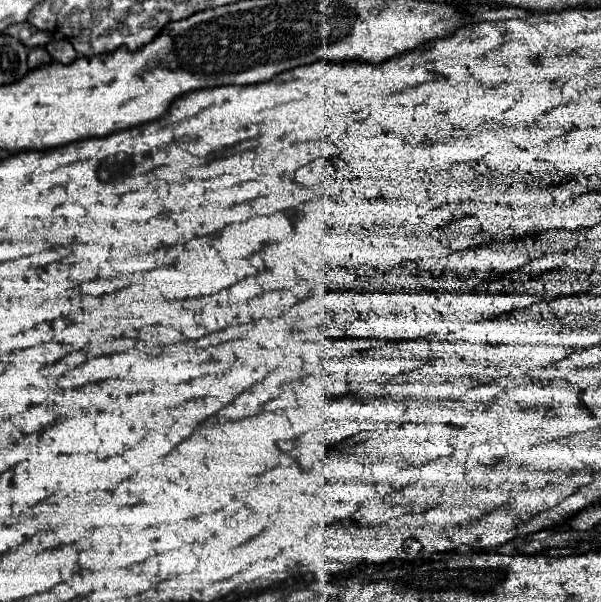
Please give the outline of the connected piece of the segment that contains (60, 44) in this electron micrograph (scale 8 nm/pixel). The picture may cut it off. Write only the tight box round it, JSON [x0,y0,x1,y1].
[46,40,76,64]

